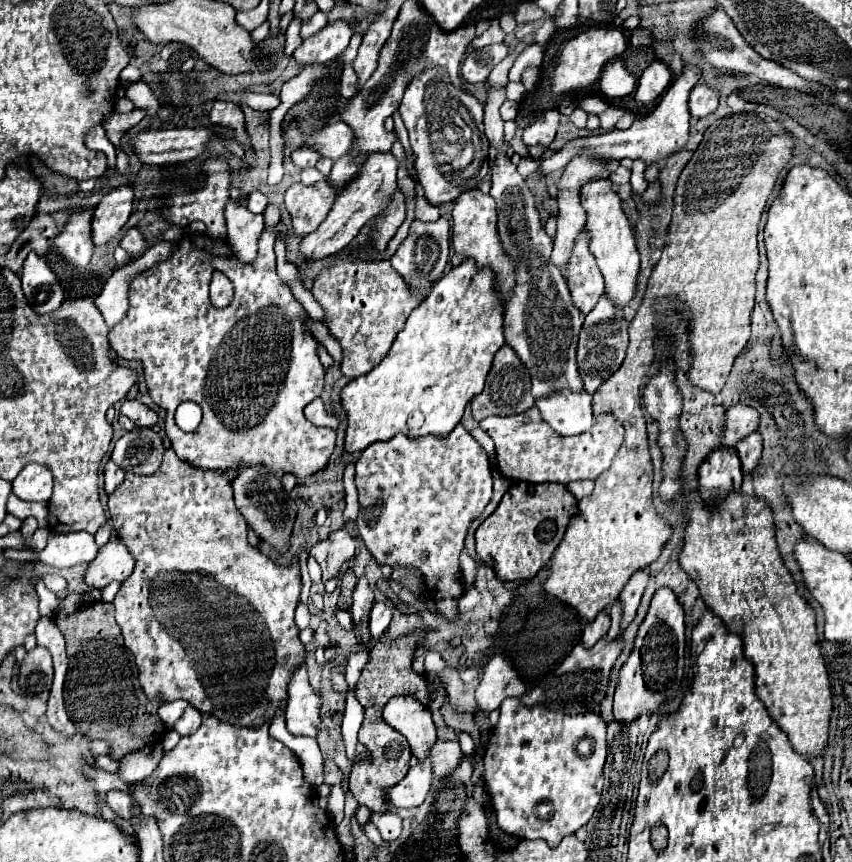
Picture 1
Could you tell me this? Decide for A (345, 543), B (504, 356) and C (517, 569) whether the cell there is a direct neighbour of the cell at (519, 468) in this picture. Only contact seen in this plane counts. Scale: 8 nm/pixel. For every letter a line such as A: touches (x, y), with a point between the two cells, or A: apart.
A: apart
B: touches (506, 415)
C: touches (540, 482)

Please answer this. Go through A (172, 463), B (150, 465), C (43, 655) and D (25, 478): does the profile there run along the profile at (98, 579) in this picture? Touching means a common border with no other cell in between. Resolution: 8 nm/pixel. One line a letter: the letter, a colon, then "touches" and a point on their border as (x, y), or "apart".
A: touches (131, 554)
B: apart
C: apart
D: apart

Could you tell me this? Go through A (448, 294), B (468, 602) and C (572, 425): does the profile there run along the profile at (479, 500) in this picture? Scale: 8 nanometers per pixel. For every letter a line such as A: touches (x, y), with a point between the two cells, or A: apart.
A: touches (411, 437)
B: touches (458, 603)
C: apart

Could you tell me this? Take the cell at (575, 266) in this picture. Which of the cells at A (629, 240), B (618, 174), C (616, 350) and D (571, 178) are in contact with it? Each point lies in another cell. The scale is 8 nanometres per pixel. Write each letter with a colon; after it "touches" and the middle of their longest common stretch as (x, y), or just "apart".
A: touches (595, 259)
B: apart
C: touches (595, 305)
D: touches (572, 247)

